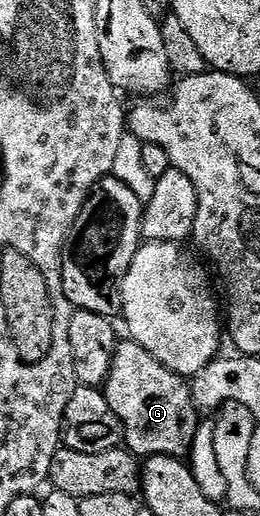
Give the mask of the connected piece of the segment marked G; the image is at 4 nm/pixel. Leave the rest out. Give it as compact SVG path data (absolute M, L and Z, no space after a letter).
M134 340L120 341L115 347L113 364L105 383L109 408L117 412L123 425L126 449L140 459L169 456L186 459L199 427L195 399L188 379L161 364Z

